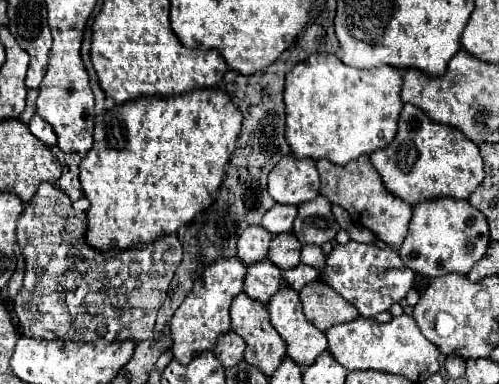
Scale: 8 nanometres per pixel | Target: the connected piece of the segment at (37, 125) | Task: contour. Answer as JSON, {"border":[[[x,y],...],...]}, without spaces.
{"border":[[[37,114],[31,118],[31,122],[29,122],[29,130],[31,130],[31,134],[33,136],[37,136],[45,146],[55,146],[55,142],[57,142],[57,138],[55,138],[55,132],[53,132],[53,128],[47,124],[47,122],[43,122]]]}

